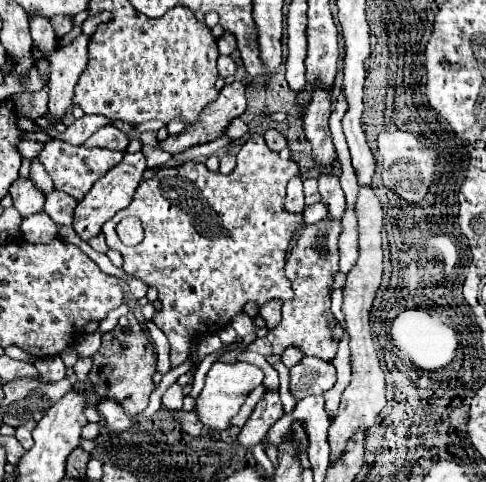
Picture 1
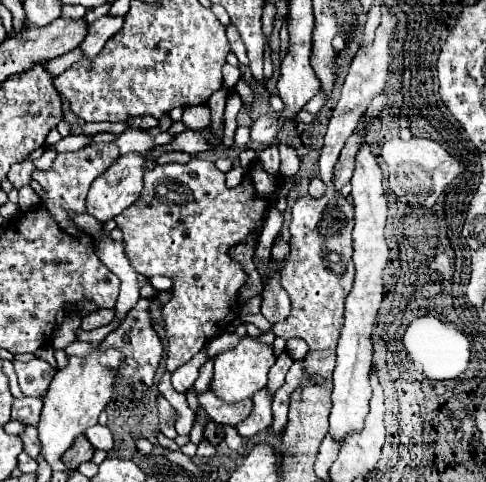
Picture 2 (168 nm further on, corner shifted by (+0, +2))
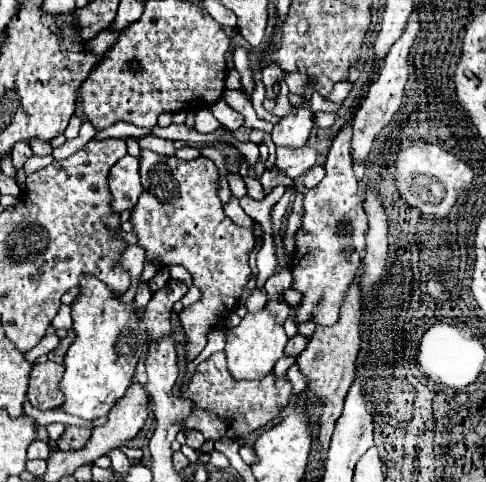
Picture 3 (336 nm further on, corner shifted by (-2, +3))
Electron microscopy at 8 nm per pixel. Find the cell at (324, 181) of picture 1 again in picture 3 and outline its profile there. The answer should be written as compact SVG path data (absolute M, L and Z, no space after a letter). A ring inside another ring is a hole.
M414 12L410 14L408 18L408 24L406 24L406 30L404 30L404 36L400 36L394 46L390 48L388 56L384 58L384 64L380 68L380 74L378 74L378 80L374 80L368 88L368 94L364 98L364 102L360 104L360 110L356 114L366 114L366 122L362 118L354 118L352 120L353 136L351 141L351 156L353 161L365 162L370 148L372 148L372 142L374 142L374 136L392 120L392 116L398 112L400 104L402 104L402 94L404 94L404 86L408 82L408 54L410 54L410 46L414 44L416 36L420 32L420 22L414 20Z

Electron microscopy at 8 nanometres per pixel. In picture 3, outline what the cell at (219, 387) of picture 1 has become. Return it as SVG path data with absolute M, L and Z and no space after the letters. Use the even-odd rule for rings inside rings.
M262 310L258 314L246 314L236 328L226 330L226 356L228 356L228 370L236 380L256 380L266 376L278 358L284 356L284 346L288 336L284 326L276 322L276 316L270 310Z

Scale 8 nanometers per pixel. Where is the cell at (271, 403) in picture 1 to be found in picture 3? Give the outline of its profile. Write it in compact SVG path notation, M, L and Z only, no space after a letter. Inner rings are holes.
M296 334L296 336L292 336L292 338L288 340L288 344L286 344L286 354L290 354L290 356L300 354L300 352L306 348L306 344L308 344L308 338Z

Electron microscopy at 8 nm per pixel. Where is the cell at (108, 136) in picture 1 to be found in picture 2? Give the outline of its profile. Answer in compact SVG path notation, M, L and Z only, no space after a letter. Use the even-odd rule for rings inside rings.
M126 129L124 133L116 135L116 141L118 149L122 153L130 153L130 151L136 151L136 153L144 153L146 149L154 149L154 141L152 141L152 135L148 131L140 131L140 129Z

